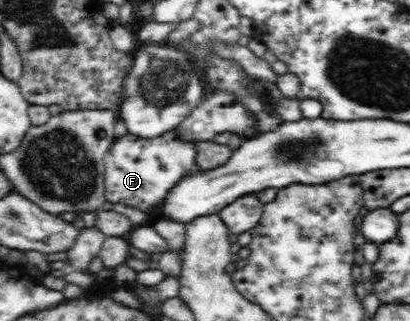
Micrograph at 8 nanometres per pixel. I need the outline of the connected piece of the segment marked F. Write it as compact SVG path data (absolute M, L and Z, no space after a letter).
M175 130L150 139L126 133L104 154L104 166L106 200L139 208L148 215L154 213L179 180L200 170L195 163L195 143L179 139Z

